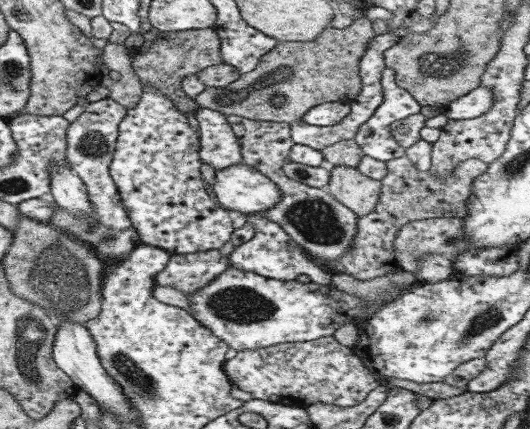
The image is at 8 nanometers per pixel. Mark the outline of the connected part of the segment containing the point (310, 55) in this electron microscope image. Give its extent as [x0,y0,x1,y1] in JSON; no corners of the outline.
[196,16,376,124]

